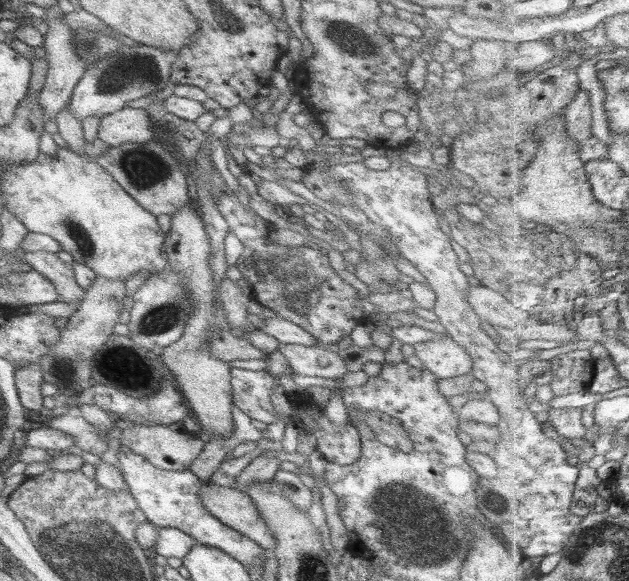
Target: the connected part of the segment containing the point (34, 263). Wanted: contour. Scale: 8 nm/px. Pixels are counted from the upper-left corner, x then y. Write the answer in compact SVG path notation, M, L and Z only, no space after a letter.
M32 251L24 253L22 261L52 282L57 291L57 301L72 303L76 299L82 299L83 289L74 281L71 265L62 263L54 253Z

